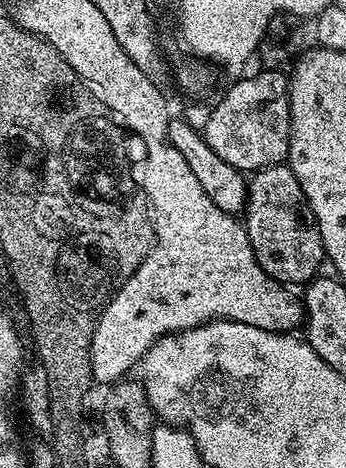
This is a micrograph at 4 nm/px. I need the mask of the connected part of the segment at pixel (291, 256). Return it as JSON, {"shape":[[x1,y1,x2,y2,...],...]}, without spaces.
{"shape":[[289,165,266,166,249,175,244,225,254,258,267,276,283,284,306,284,319,277,321,270,318,269,322,262,324,266,326,249,322,247,320,228,312,208,306,203,304,192]]}

